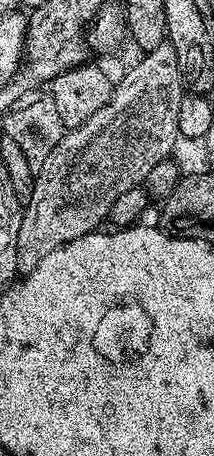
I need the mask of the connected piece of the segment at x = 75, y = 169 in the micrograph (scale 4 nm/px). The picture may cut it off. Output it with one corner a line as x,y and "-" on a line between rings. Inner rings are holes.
165,40
158,48
147,51
141,62
136,62
128,70
121,82
115,83
112,99
86,121
67,131
58,140
54,152
40,167
35,175
36,183
32,194
26,199
22,229
18,231
18,264
20,270
35,270
36,265
50,252
62,248
70,240
93,233
112,213
112,206
130,188
143,186
147,174
162,160
173,153
180,138
178,132
178,112
186,96
184,74
178,68
178,56
171,42

